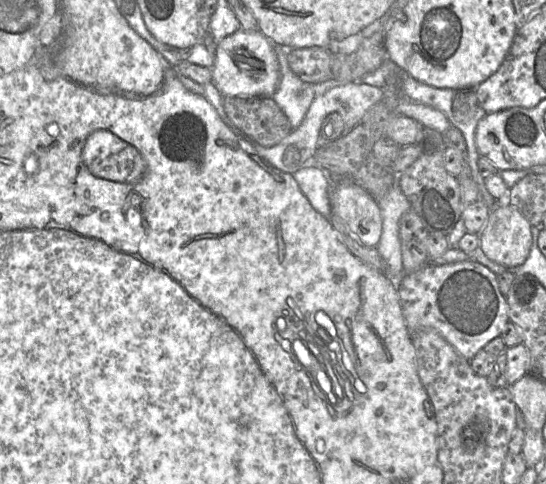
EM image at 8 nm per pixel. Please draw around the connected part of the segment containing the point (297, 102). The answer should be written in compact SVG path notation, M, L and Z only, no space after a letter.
M275 46L279 63L279 84L272 95L276 104L287 116L292 130L299 127L315 97L315 84L301 80L290 68L288 49Z

